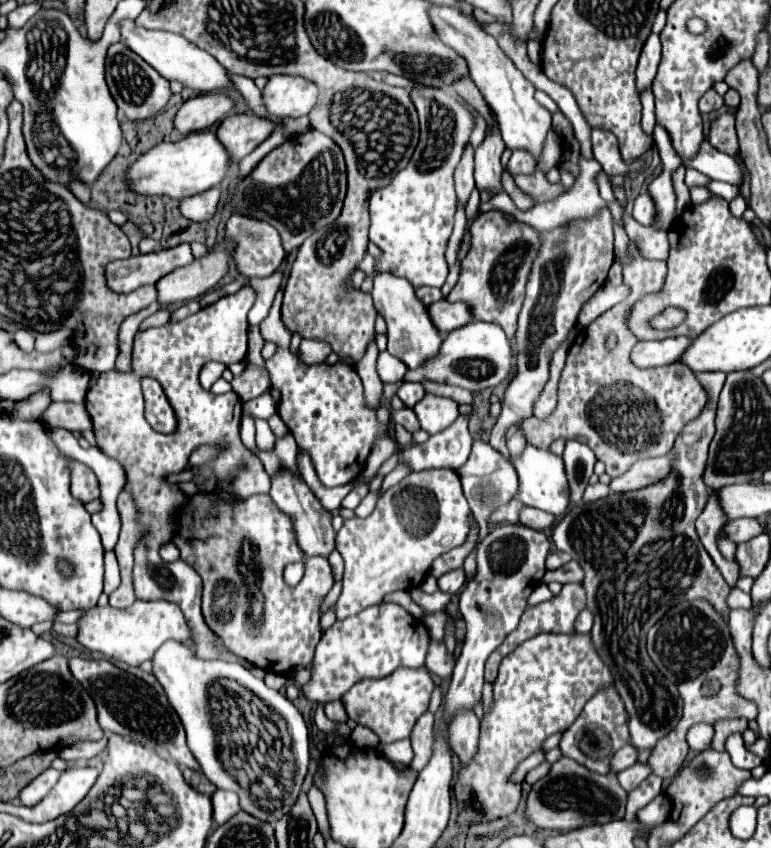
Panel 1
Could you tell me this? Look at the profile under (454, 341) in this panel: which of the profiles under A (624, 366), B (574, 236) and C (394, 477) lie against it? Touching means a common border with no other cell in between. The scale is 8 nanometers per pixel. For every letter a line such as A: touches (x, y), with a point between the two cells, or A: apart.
A: apart
B: touches (515, 355)
C: apart

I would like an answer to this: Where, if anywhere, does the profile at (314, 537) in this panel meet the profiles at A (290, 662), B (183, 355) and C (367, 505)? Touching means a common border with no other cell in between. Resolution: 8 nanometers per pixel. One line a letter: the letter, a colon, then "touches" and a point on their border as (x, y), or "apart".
A: touches (294, 530)
B: touches (270, 484)
C: apart

